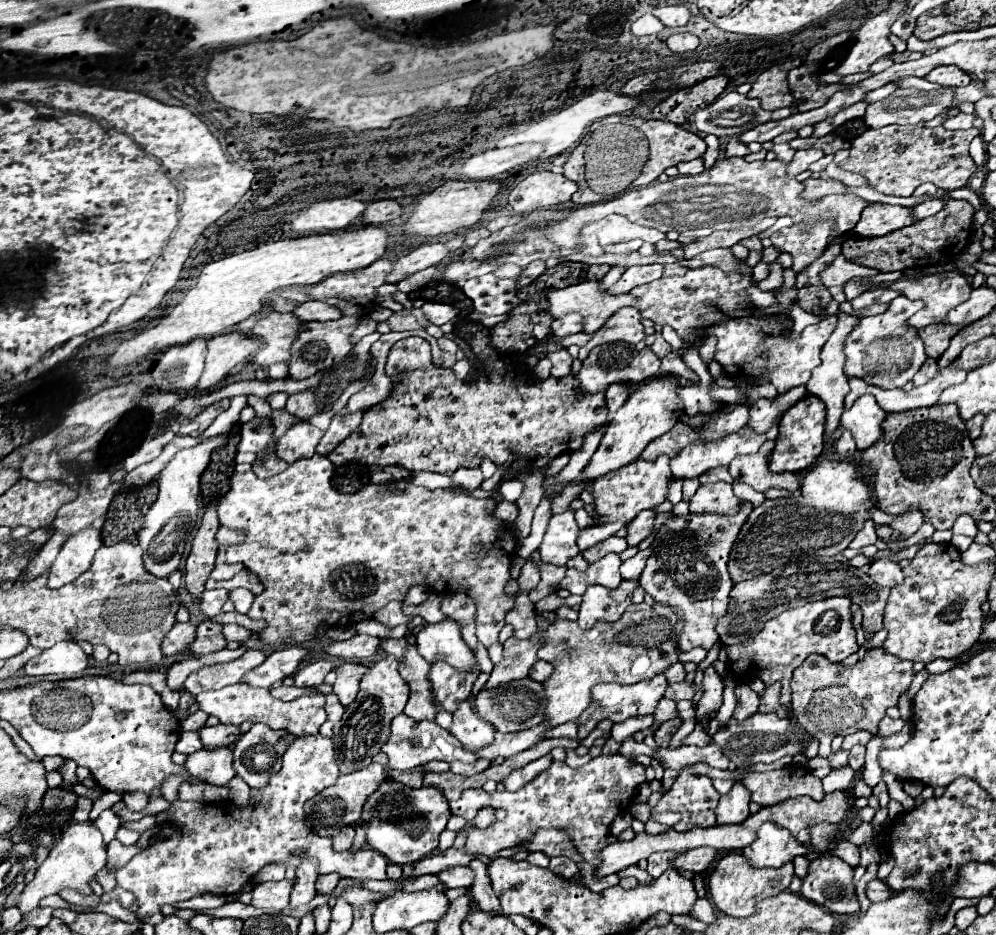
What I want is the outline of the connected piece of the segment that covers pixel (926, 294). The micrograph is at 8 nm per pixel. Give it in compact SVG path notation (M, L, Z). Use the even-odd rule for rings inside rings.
M956 270L938 272L920 278L902 278L892 282L888 288L898 290L908 300L924 302L924 308L908 320L908 324L914 328L924 328L928 324L934 324L936 320L940 322L950 308L968 300L972 292L968 280Z

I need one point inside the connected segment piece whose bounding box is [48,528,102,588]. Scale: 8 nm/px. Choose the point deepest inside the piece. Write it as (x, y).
(75, 557)

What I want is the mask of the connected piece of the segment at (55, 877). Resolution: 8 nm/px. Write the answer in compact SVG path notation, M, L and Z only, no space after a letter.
M92 822L70 824L62 832L62 838L58 840L58 844L50 850L48 858L38 866L34 880L30 884L26 884L22 896L18 898L20 912L22 914L32 912L44 896L58 894L62 888L76 888L82 894L92 894L90 880L96 876L98 870L104 868L104 864L106 864L106 844L102 840L100 830Z

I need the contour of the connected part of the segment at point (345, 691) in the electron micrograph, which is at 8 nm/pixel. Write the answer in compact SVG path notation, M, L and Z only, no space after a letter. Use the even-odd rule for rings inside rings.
M346 662L336 670L336 682L334 682L334 694L338 696L342 706L348 706L350 702L354 702L356 694L358 694L358 684L360 678L364 676L366 666L362 664L354 664L354 662Z

